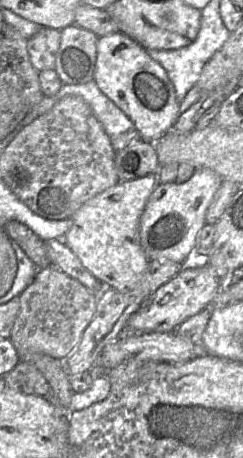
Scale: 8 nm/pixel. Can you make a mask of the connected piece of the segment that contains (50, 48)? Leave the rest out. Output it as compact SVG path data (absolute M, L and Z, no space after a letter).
M42 27L37 33L27 39L29 59L37 71L55 68L60 39L60 30L50 27Z

